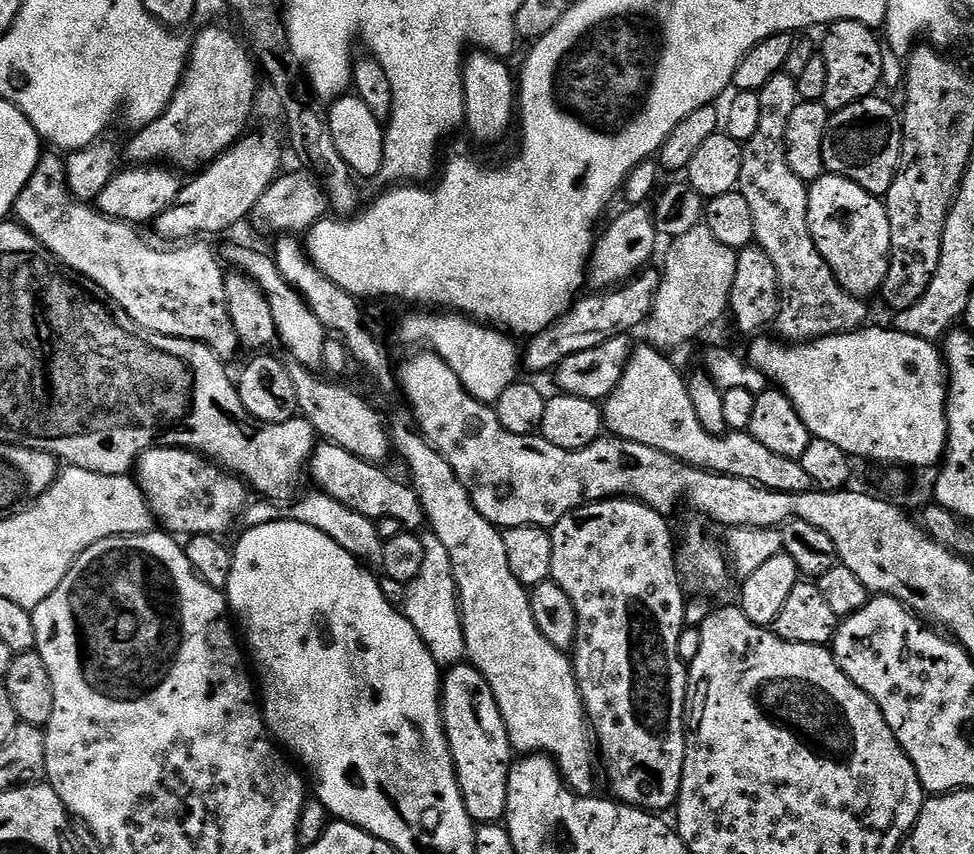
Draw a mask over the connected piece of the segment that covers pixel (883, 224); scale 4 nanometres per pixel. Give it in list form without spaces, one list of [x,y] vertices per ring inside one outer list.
[[[825,174],[811,181],[808,190],[810,234],[834,278],[851,296],[876,296],[884,285],[890,262],[890,222],[884,201],[871,196],[862,186],[841,176]]]

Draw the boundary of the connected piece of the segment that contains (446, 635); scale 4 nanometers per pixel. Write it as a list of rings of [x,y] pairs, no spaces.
[[[425,535],[423,542],[424,557],[421,570],[416,579],[407,585],[402,611],[414,626],[414,630],[418,630],[426,650],[430,650],[437,664],[441,666],[459,664],[466,656],[466,638],[450,554],[446,554],[446,546],[442,546],[442,542],[438,542],[438,538],[434,535]]]

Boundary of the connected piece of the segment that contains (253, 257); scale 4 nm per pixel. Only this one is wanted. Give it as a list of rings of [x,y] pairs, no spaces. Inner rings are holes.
[[[228,244],[222,248],[222,260],[225,265],[247,274],[266,294],[270,306],[274,310],[274,326],[276,327],[276,339],[286,351],[292,355],[291,359],[298,364],[309,366],[322,365],[322,346],[326,339],[326,330],[322,322],[304,303],[304,299],[290,287],[276,267],[270,266],[270,256],[259,252],[256,248],[243,248],[240,244]]]

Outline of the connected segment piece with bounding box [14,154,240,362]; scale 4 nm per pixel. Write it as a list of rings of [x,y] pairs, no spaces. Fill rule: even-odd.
[[[48,154],[41,155],[34,174],[30,174],[30,182],[26,182],[22,194],[18,194],[14,220],[30,235],[38,238],[40,245],[51,256],[99,289],[145,332],[157,332],[160,336],[204,344],[225,362],[231,361],[231,356],[238,352],[240,340],[236,337],[234,322],[228,320],[228,299],[224,285],[226,272],[217,249],[215,252],[208,242],[180,242],[175,246],[151,244],[137,225],[127,224],[125,220],[112,220],[92,204],[82,204],[73,198],[68,192],[64,160]]]

